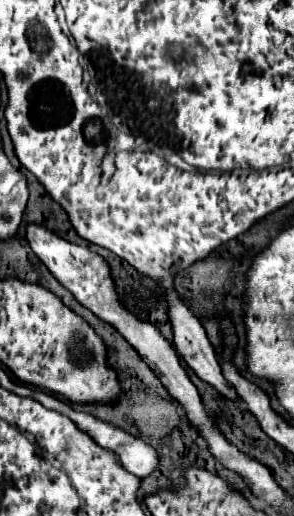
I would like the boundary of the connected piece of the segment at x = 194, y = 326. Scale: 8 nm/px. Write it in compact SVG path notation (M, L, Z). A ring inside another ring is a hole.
M170 300L170 320L172 320L172 328L174 328L174 346L176 352L180 354L180 358L186 362L188 368L192 368L196 372L196 376L208 384L212 384L224 398L240 402L240 396L236 394L236 390L232 390L232 384L228 384L228 380L222 376L222 366L216 358L216 352L202 328L202 324L196 320L196 316L180 302L180 300Z

